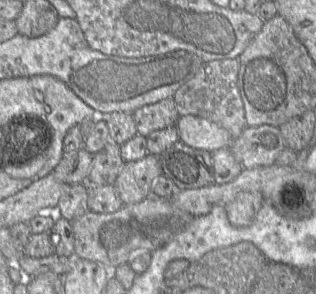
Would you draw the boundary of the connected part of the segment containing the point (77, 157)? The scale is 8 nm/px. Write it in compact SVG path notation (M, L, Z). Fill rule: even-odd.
M84 147L75 152L64 154L52 173L66 185L87 183L93 157L94 155Z

